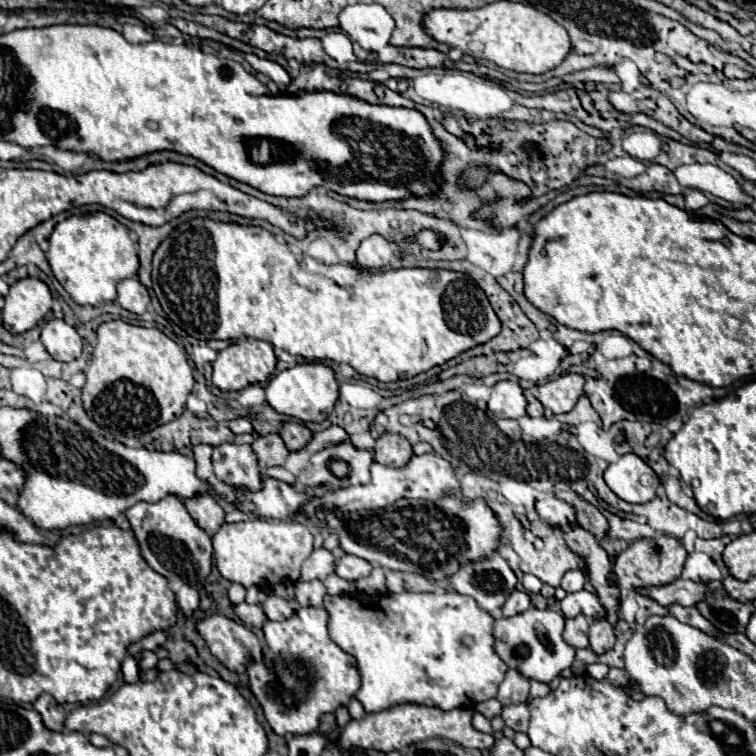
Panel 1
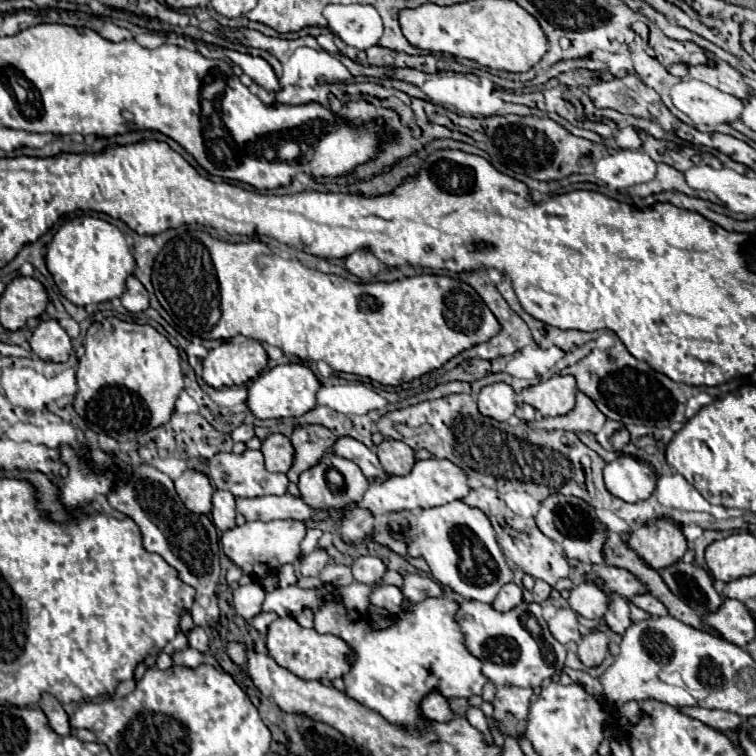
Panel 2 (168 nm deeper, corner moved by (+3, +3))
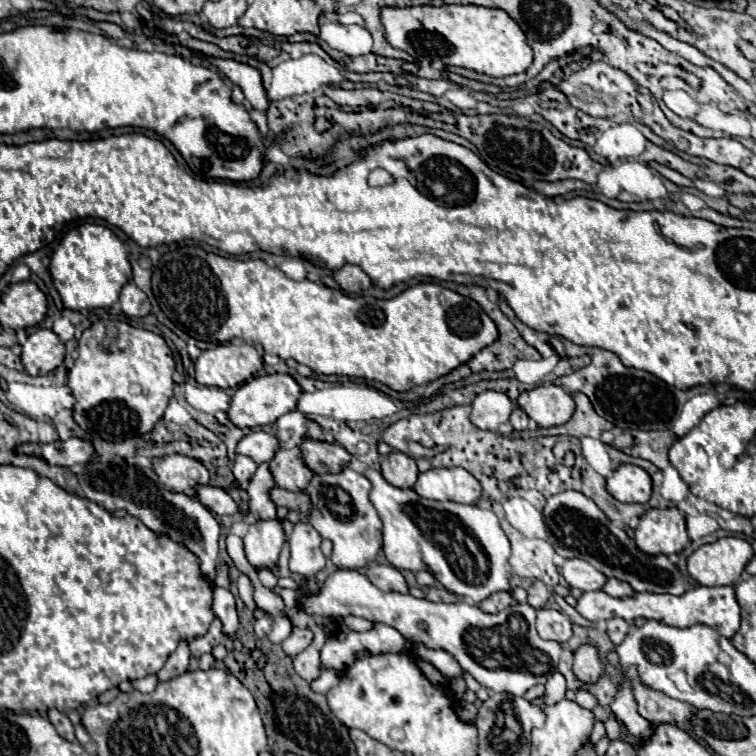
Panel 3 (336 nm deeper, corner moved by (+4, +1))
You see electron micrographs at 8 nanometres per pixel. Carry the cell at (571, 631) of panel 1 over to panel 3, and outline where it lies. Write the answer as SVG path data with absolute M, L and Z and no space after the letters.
M541 608L537 610L537 632L545 640L555 640L555 642L567 642L573 632L571 632L571 620L567 614L551 608Z

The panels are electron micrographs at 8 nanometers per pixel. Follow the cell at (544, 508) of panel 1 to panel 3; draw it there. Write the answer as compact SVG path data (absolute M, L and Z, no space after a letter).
M565 490L547 500L545 506L545 524L549 528L547 542L553 550L563 558L581 558L589 562L593 568L603 572L607 578L617 578L627 582L635 592L657 592L657 594L683 594L687 590L687 582L681 572L667 556L657 554L649 556L641 552L635 542L625 534L625 530L617 528L599 508L597 504L577 490Z

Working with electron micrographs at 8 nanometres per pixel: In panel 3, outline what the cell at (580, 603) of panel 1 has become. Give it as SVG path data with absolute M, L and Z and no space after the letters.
M695 586L695 588L689 588L689 592L683 592L681 596L665 596L665 594L653 594L653 592L635 594L633 592L633 596L627 596L627 598L613 598L597 590L597 592L583 592L575 608L583 618L591 622L597 622L601 618L605 620L623 618L627 622L633 622L635 618L647 618L647 620L661 620L669 626L679 626L679 628L687 628L693 624L707 624L725 638L731 638L737 632L739 620L741 620L733 586L717 586L717 588Z

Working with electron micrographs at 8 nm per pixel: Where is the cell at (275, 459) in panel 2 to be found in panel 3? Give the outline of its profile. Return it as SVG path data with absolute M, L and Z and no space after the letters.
M279 448L275 458L269 462L269 470L277 486L285 490L305 490L309 486L309 480L313 478L313 472L305 466L299 448Z

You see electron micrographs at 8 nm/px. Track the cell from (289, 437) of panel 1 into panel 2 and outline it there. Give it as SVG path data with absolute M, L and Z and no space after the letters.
M302 424L294 428L290 440L294 446L294 464L290 466L286 476L290 478L290 482L298 482L298 476L310 466L318 464L318 460L332 448L336 436L324 426Z

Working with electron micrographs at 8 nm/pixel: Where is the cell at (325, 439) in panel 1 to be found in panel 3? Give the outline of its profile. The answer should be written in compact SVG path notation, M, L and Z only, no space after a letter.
M367 470L373 484L371 502L383 522L383 552L399 570L429 570L449 592L469 596L475 604L499 590L509 590L509 540L491 510L479 506L435 502L421 498L415 490L391 486L381 472Z

